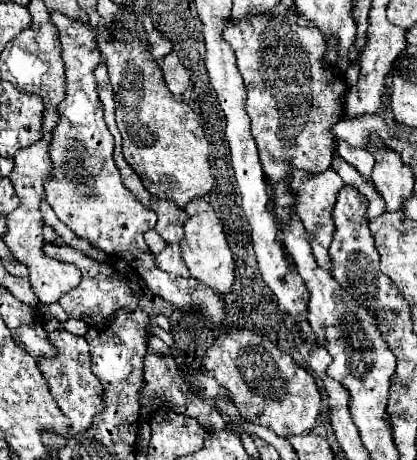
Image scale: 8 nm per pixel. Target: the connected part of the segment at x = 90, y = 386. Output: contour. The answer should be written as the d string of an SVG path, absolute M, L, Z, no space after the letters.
M52 332L50 334L50 342L56 348L58 342L58 334L60 334L60 350L56 358L50 360L38 360L38 366L50 386L50 392L54 396L54 400L58 402L60 410L70 418L72 422L72 434L68 434L68 438L72 438L76 432L86 432L92 426L92 418L96 414L100 414L104 410L104 388L100 384L100 380L92 374L90 370L90 358L88 358L88 342L80 336L74 336L70 332Z

